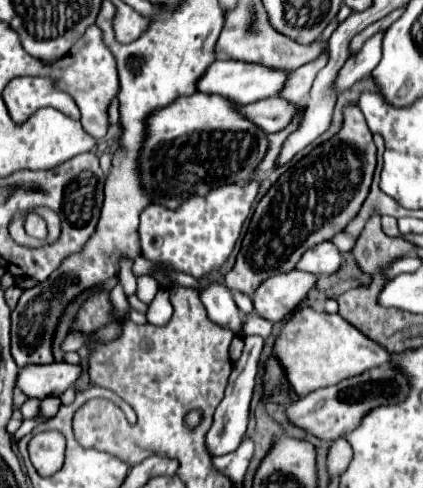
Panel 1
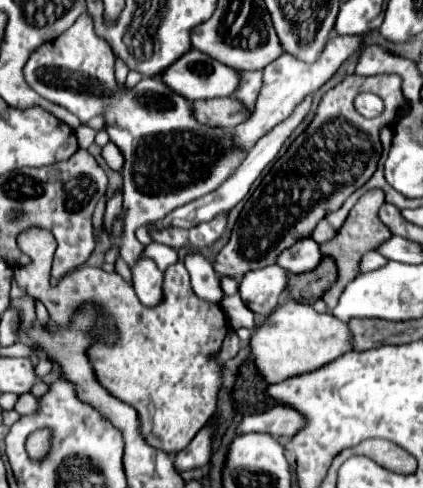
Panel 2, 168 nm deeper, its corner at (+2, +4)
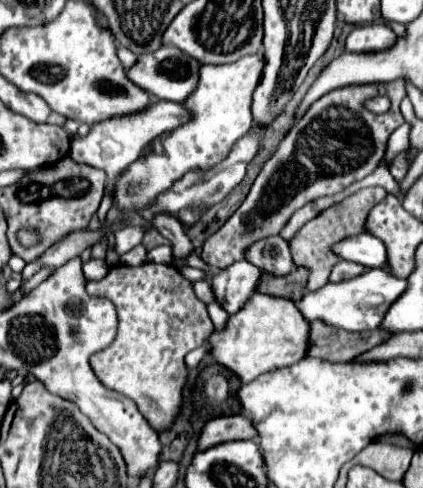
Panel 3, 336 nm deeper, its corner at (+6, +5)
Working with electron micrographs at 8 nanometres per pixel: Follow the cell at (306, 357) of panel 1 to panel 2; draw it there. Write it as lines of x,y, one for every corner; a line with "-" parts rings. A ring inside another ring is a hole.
287,302
273,310
273,314
269,314
251,336
251,352
255,356
255,364
269,384
279,384
287,378
319,370
351,350
353,334
345,322
333,314
319,314
309,304
301,302

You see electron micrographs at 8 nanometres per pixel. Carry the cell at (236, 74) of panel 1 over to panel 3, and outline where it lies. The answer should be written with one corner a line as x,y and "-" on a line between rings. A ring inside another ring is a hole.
161,47
153,53
141,53
133,67
127,69
129,81
133,81
137,87
141,87
145,93
163,99
163,101
185,101
185,97
197,87
197,69
199,61
193,61
193,57
185,57
179,49
173,47

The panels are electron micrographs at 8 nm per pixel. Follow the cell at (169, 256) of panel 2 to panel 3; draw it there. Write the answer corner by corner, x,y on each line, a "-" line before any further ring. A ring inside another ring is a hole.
159,245
159,247
151,249
151,251
147,253
147,259
149,259
149,261
155,261
155,263
171,263
171,261
173,261
171,245

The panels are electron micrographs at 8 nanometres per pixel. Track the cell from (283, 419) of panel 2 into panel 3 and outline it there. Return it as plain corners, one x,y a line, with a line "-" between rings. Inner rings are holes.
241,415
215,417
201,427
201,435
199,435
199,441
197,441
197,451
205,451
213,445
225,443
225,441
235,441
235,439
257,441
257,433
251,427
251,421
241,417

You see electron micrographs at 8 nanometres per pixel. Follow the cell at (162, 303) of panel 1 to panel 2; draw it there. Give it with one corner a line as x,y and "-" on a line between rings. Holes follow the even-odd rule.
141,258
131,272
133,272
133,288
141,304
147,308
157,306
161,302
163,292
163,272
159,272
155,262
149,258

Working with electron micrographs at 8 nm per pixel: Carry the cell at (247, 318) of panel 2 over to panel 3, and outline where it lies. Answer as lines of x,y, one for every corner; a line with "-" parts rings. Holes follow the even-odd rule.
195,281
195,283
193,283
193,289
195,289
195,295
197,295
201,301
205,301
205,303
215,301
215,299
213,299
213,293
211,293
211,285
209,285
207,281

